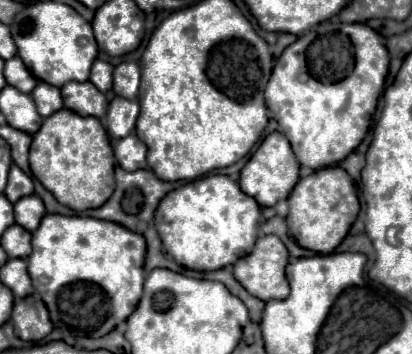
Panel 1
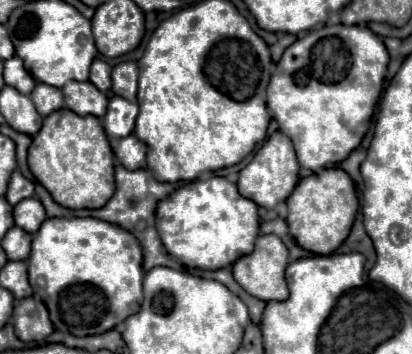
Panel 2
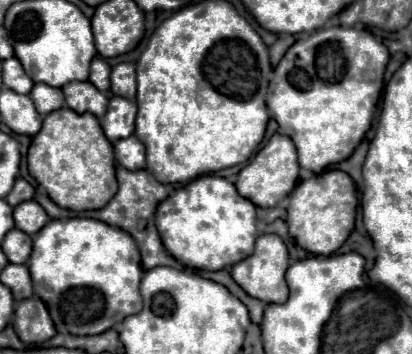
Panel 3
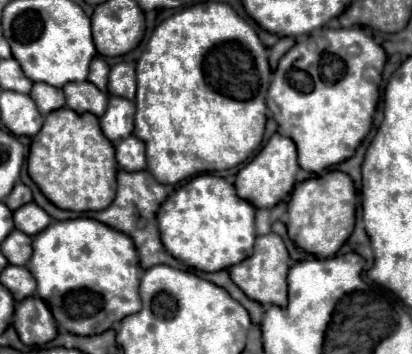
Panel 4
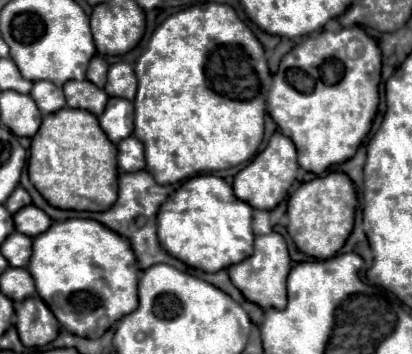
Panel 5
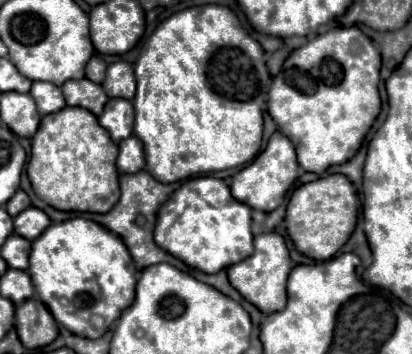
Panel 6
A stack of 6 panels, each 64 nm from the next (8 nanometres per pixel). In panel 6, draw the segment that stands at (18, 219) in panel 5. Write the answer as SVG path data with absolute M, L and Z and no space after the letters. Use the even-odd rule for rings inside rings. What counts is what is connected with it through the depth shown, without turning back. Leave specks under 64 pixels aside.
M26 208L14 218L14 232L26 240L36 240L50 226L50 218L40 208Z

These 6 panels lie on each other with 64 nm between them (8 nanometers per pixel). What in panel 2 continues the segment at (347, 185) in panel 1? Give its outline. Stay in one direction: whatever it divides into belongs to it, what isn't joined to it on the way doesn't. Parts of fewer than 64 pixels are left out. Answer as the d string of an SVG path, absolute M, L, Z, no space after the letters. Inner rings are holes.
M326 168L320 174L302 178L286 200L288 228L298 246L312 254L332 254L350 234L358 210L358 196L352 178L340 168Z

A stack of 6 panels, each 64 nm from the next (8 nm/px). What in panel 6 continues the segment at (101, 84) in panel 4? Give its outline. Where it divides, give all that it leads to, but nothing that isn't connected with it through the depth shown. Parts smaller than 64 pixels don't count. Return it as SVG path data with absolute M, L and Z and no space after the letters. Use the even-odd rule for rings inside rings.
M98 54L92 56L92 60L88 60L86 64L86 78L100 84L104 80L104 74L106 74L106 62Z

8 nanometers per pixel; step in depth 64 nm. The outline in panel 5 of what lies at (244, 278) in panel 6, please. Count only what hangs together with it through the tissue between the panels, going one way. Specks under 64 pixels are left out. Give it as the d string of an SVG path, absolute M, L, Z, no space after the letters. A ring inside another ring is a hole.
M270 232L264 236L256 236L254 240L254 254L248 260L242 260L240 264L234 264L228 268L232 284L244 292L246 300L252 300L254 304L260 304L260 308L284 308L286 304L286 276L292 268L292 260L286 248L284 238L278 232Z

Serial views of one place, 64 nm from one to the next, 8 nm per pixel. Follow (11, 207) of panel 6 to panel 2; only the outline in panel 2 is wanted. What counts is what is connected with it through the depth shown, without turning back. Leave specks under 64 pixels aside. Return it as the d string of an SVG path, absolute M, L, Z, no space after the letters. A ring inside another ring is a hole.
M18 170L12 174L12 180L8 184L8 192L6 192L6 200L16 206L20 200L26 200L26 198L32 198L34 196L34 184L24 178Z

